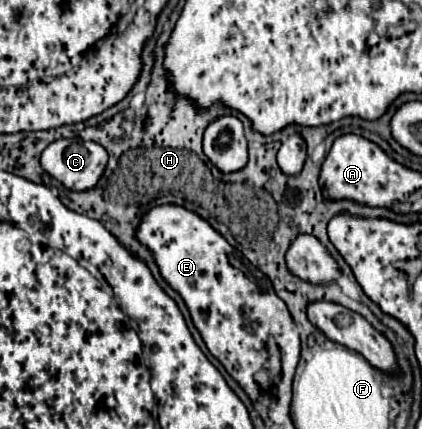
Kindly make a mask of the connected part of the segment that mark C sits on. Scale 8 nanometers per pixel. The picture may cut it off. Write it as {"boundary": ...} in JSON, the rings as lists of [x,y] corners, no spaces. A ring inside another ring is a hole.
{"boundary":[[[60,138],[48,144],[48,148],[42,152],[42,168],[56,178],[60,184],[64,184],[70,190],[88,190],[96,186],[98,178],[102,176],[108,162],[106,150],[96,142],[84,142],[82,138]]]}

